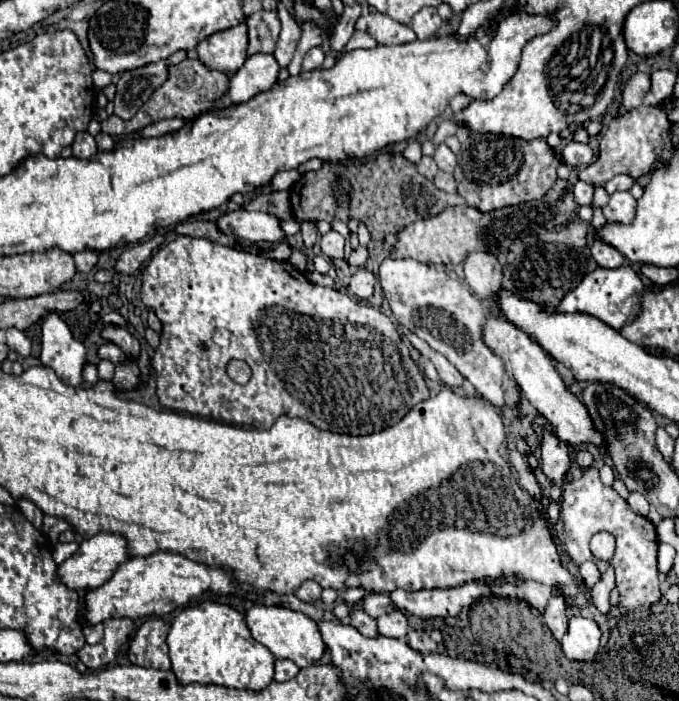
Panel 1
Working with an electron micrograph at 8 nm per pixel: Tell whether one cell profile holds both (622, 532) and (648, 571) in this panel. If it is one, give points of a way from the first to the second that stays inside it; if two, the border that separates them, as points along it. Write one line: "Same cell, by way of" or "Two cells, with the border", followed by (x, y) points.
Same cell, by way of (626, 553)

